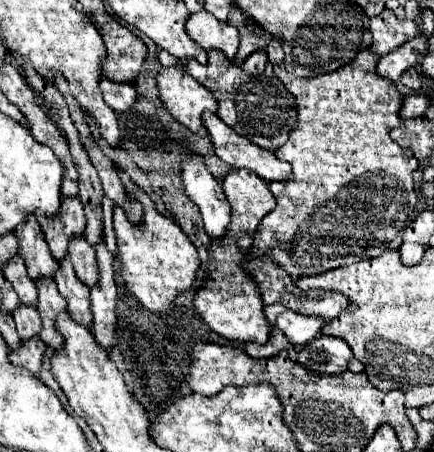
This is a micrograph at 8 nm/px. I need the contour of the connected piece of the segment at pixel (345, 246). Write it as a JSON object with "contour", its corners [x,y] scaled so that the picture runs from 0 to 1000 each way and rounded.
{"contour":[[[825,115],[825,124],[774,159],[728,173],[687,173],[654,150],[654,133],[631,146],[636,173],[677,212],[687,243],[687,274],[673,288],[664,314],[636,327],[636,345],[673,363],[673,389],[654,407],[636,456],[618,469],[590,504],[581,566],[618,566],[650,588],[673,615],[742,606],[783,588],[816,584],[825,575],[793,575],[797,566],[866,571],[889,553],[912,553],[926,540],[926,518],[954,487],[949,465],[963,447],[954,420],[949,381],[963,372],[963,354],[945,332],[922,327],[894,292],[926,270],[917,243],[926,235],[926,208],[908,186],[866,164],[871,124]]]}

